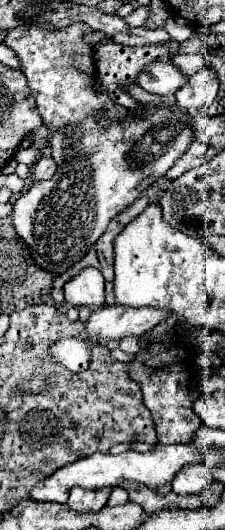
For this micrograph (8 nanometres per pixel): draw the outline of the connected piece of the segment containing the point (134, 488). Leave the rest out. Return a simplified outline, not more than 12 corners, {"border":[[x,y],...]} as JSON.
{"border":[[123,483],[129,501],[155,513],[201,509],[205,495],[157,495],[139,483]]}

